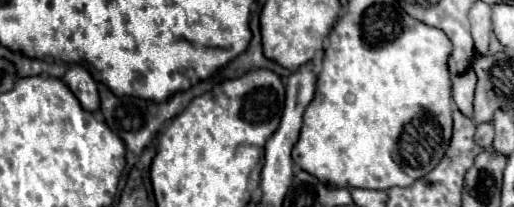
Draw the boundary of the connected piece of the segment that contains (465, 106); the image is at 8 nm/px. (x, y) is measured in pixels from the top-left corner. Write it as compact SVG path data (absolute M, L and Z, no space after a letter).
M472 67L465 72L452 77L452 97L457 104L457 108L461 112L465 112L465 116L469 117L473 114L473 99L476 86L476 74Z

